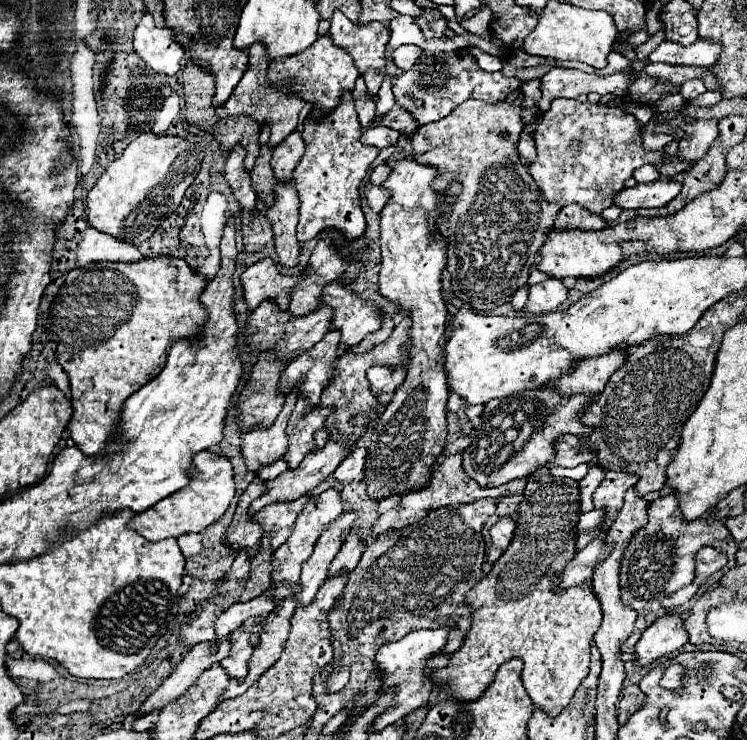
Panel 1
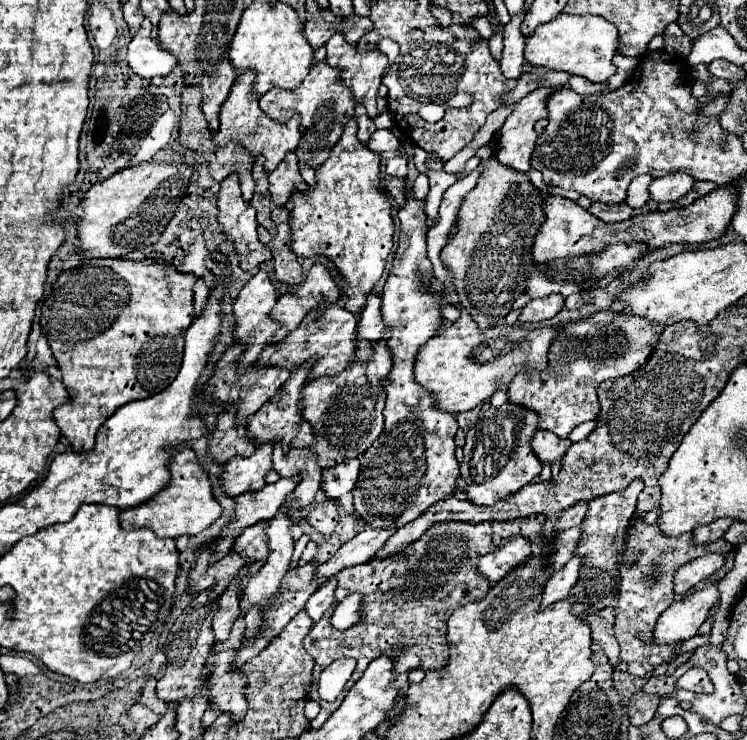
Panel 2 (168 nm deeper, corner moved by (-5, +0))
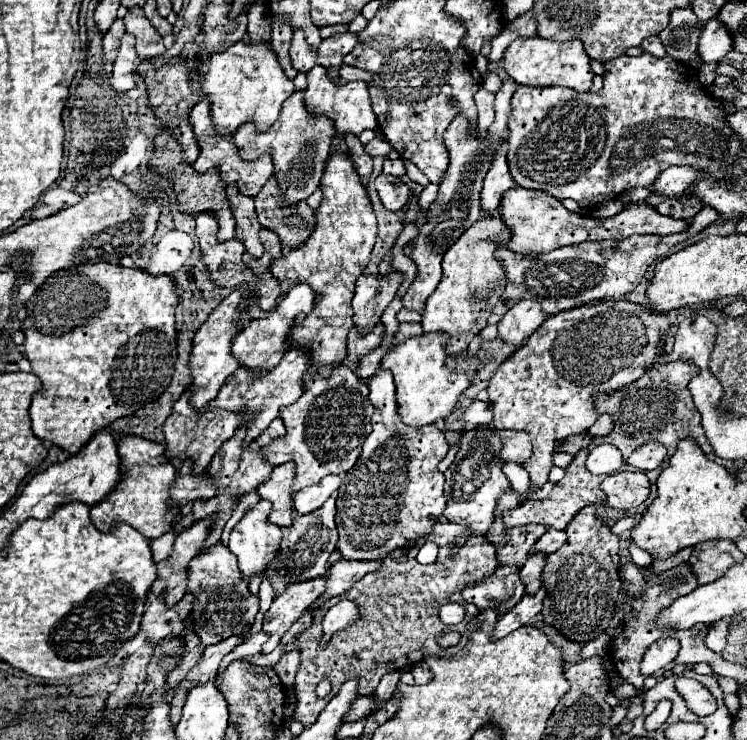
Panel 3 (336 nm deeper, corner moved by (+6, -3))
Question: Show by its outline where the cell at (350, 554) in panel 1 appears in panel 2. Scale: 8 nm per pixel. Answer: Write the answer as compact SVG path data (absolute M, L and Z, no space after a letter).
M331 577L327 583L323 583L323 585L309 597L309 601L307 601L307 605L305 605L305 611L309 613L309 617L311 617L315 623L317 623L317 621L321 619L321 615L333 605L333 601L335 601L335 597L333 597L335 587L337 587L337 577Z

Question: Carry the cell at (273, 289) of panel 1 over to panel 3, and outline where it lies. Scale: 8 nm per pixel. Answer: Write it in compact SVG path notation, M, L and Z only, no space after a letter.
M234 290L228 298L224 298L208 316L208 320L196 330L194 340L192 340L192 352L190 352L190 360L188 360L188 368L190 368L190 376L192 382L188 386L188 390L192 392L192 406L194 410L204 408L222 388L222 384L226 382L226 378L240 366L238 360L230 354L230 346L236 332L236 314L238 314L238 304L242 300L242 290Z

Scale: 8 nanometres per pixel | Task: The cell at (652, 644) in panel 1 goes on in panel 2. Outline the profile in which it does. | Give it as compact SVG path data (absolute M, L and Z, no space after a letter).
M715 583L691 593L683 601L675 601L655 625L655 645L675 645L697 635L699 627L709 615L709 609L719 601Z

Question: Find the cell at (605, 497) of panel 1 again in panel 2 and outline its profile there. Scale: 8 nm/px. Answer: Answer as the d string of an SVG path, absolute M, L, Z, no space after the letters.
M633 481L627 489L601 495L599 499L593 499L587 509L587 517L583 519L583 535L575 549L575 555L587 557L579 581L573 587L573 595L579 599L579 603L585 605L585 609L603 609L613 607L619 593L619 565L617 565L617 553L623 549L625 541L625 529L635 513L635 501L641 493L641 483Z

